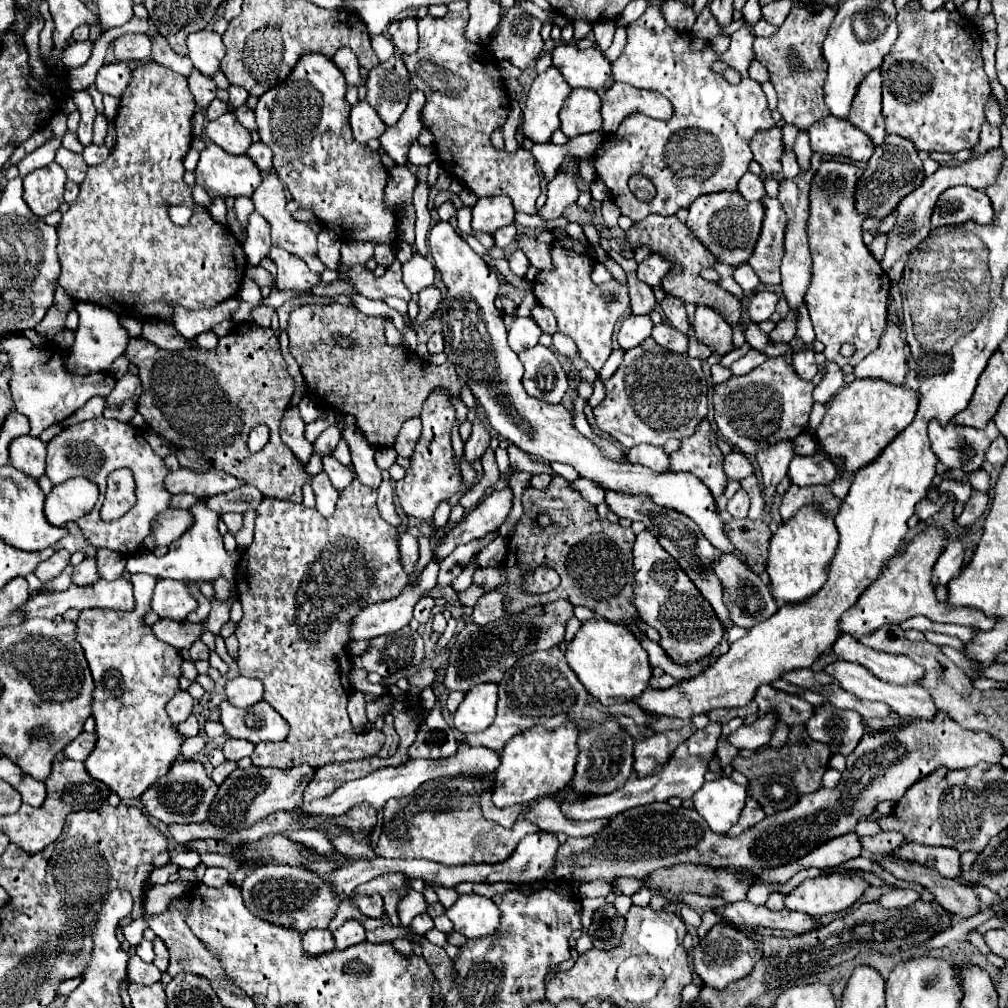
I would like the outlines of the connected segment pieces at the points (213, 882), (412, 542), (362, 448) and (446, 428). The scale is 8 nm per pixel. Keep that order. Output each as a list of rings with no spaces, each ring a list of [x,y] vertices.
[[[206,868],[206,874],[204,874],[202,882],[206,886],[220,888],[220,886],[224,886],[224,882],[228,882],[228,872],[224,868]]]
[[[402,534],[400,536],[400,562],[406,568],[406,574],[408,576],[414,574],[414,568],[416,568],[418,558],[420,558],[420,552],[418,552],[416,538],[410,536],[410,534]]]
[[[344,424],[342,430],[342,438],[346,440],[350,454],[352,454],[352,466],[354,466],[354,474],[360,478],[362,484],[372,486],[374,490],[380,486],[382,478],[380,478],[380,468],[374,462],[374,452],[376,448],[366,440],[366,436],[358,430],[358,426],[354,424]]]
[[[430,394],[424,400],[420,420],[424,424],[422,436],[414,448],[414,454],[410,456],[410,470],[406,470],[406,476],[396,482],[396,494],[400,500],[400,506],[404,512],[412,518],[418,518],[432,526],[432,516],[442,500],[448,500],[454,494],[466,494],[474,488],[474,484],[464,482],[460,470],[456,468],[454,450],[452,450],[452,424],[454,424],[454,408],[450,404],[450,398],[446,394]]]

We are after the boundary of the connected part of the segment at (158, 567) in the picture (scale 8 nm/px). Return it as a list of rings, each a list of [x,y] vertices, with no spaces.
[[[202,496],[196,504],[192,504],[188,510],[194,516],[194,522],[190,526],[188,532],[182,534],[180,540],[172,542],[168,554],[156,558],[152,552],[148,550],[138,550],[136,554],[132,554],[128,558],[126,570],[130,574],[150,574],[154,578],[172,578],[172,580],[192,580],[192,582],[214,582],[216,578],[228,578],[234,582],[236,578],[236,562],[238,562],[238,554],[236,552],[228,552],[224,548],[222,536],[218,532],[218,520],[220,514],[210,510],[206,506],[206,498]]]

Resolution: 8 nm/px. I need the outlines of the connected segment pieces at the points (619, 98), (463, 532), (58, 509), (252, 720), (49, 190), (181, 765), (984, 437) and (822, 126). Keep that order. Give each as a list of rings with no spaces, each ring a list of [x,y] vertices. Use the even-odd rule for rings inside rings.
[[[616,82],[606,90],[602,100],[602,118],[604,118],[602,132],[604,134],[616,132],[620,122],[634,112],[642,112],[656,120],[668,120],[672,118],[672,104],[660,92],[640,90]]]
[[[504,488],[504,490],[494,492],[474,510],[470,510],[464,516],[464,520],[456,528],[452,528],[452,532],[440,544],[434,546],[436,560],[446,558],[456,546],[466,544],[474,538],[482,538],[490,530],[500,528],[512,510],[512,500],[514,500],[512,490]]]
[[[70,478],[46,494],[44,514],[52,526],[64,526],[86,516],[98,500],[98,486],[88,478]]]
[[[224,700],[220,704],[220,724],[224,726],[224,730],[226,730],[226,734],[230,738],[242,738],[242,740],[248,740],[252,744],[260,744],[264,740],[280,742],[280,740],[284,740],[288,736],[288,722],[264,700],[256,702],[250,708],[236,708],[236,706],[230,706]]]
[[[56,162],[24,176],[24,200],[36,216],[46,216],[64,202],[66,172]]]
[[[178,756],[168,774],[164,778],[158,778],[142,796],[140,802],[144,806],[144,810],[164,822],[164,824],[190,824],[190,822],[204,822],[208,818],[208,806],[212,804],[212,798],[216,796],[218,786],[212,782],[212,778],[208,778],[206,768],[202,762],[198,760],[186,760],[184,756]]]
[[[932,422],[928,430],[932,450],[938,456],[938,460],[946,468],[962,468],[964,472],[980,470],[988,446],[992,444],[992,440],[998,438],[994,422],[990,422],[984,430],[956,424],[940,426]]]
[[[832,115],[813,124],[808,134],[812,151],[822,156],[846,156],[856,162],[868,162],[874,150],[866,134],[854,130],[849,120]]]

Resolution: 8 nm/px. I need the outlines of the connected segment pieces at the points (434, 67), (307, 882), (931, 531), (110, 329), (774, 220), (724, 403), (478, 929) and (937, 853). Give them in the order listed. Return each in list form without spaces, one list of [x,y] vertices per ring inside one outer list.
[[[468,12],[448,14],[444,18],[424,16],[418,20],[420,46],[414,54],[402,54],[402,60],[410,72],[412,84],[426,94],[424,106],[424,126],[434,134],[434,144],[442,168],[464,182],[464,186],[478,196],[496,196],[504,194],[512,200],[516,212],[536,214],[536,198],[540,196],[540,176],[536,170],[534,156],[523,148],[512,154],[506,150],[496,150],[490,142],[490,136],[496,128],[502,128],[510,110],[510,98],[504,88],[504,82],[498,74],[492,56],[472,42],[464,42],[464,24],[468,24]]]
[[[264,864],[256,870],[250,870],[240,890],[246,908],[254,916],[276,922],[280,926],[296,926],[296,930],[300,930],[302,934],[310,928],[328,928],[330,920],[338,912],[338,906],[346,898],[344,894],[336,894],[336,888],[332,888],[326,878],[320,878],[312,870],[276,864]]]
[[[928,526],[924,532],[916,534],[906,546],[900,548],[900,552],[888,560],[880,572],[880,576],[868,586],[858,602],[842,614],[838,628],[840,634],[850,634],[852,638],[860,640],[862,636],[874,634],[880,626],[884,624],[902,624],[906,618],[922,614],[930,618],[932,622],[950,622],[950,624],[962,624],[968,628],[980,628],[980,630],[990,630],[996,620],[984,616],[980,610],[974,608],[950,608],[946,602],[936,602],[930,576],[932,576],[932,566],[936,564],[938,556],[948,544],[948,534],[942,528]]]
[[[78,302],[76,310],[80,314],[80,324],[78,324],[78,332],[76,332],[76,342],[70,348],[68,358],[66,358],[66,368],[68,368],[68,372],[74,372],[74,374],[106,372],[112,366],[112,362],[120,354],[124,354],[130,336],[120,326],[118,316],[104,306],[98,306],[92,302]]]
[[[764,196],[762,204],[766,208],[766,218],[756,244],[754,254],[748,260],[756,276],[764,286],[780,284],[780,260],[784,256],[784,232],[786,232],[786,212],[778,198]]]
[[[768,358],[762,366],[744,376],[714,386],[714,422],[724,440],[744,454],[756,456],[764,446],[774,446],[782,440],[794,440],[808,428],[812,410],[814,384],[802,380],[784,358]]]
[[[476,894],[458,896],[458,900],[446,910],[446,916],[454,924],[454,930],[466,938],[480,938],[496,932],[500,922],[500,910],[490,898]]]
[[[906,842],[898,848],[896,858],[908,858],[912,862],[920,862],[928,868],[938,870],[944,878],[956,878],[962,872],[960,852],[956,848],[936,848],[936,846],[916,846],[914,842]]]

